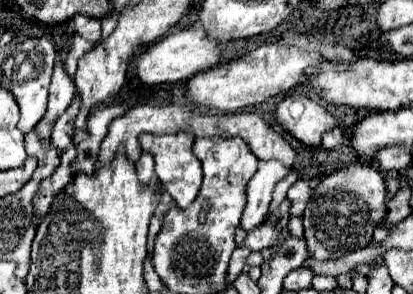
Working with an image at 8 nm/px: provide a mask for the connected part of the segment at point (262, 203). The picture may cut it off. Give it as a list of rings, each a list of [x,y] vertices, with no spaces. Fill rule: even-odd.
[[[276,160],[258,162],[256,174],[248,182],[248,198],[246,198],[244,218],[242,218],[242,228],[246,232],[250,232],[252,228],[256,228],[266,220],[274,186],[290,172],[294,172],[294,166],[284,166],[282,162]]]

